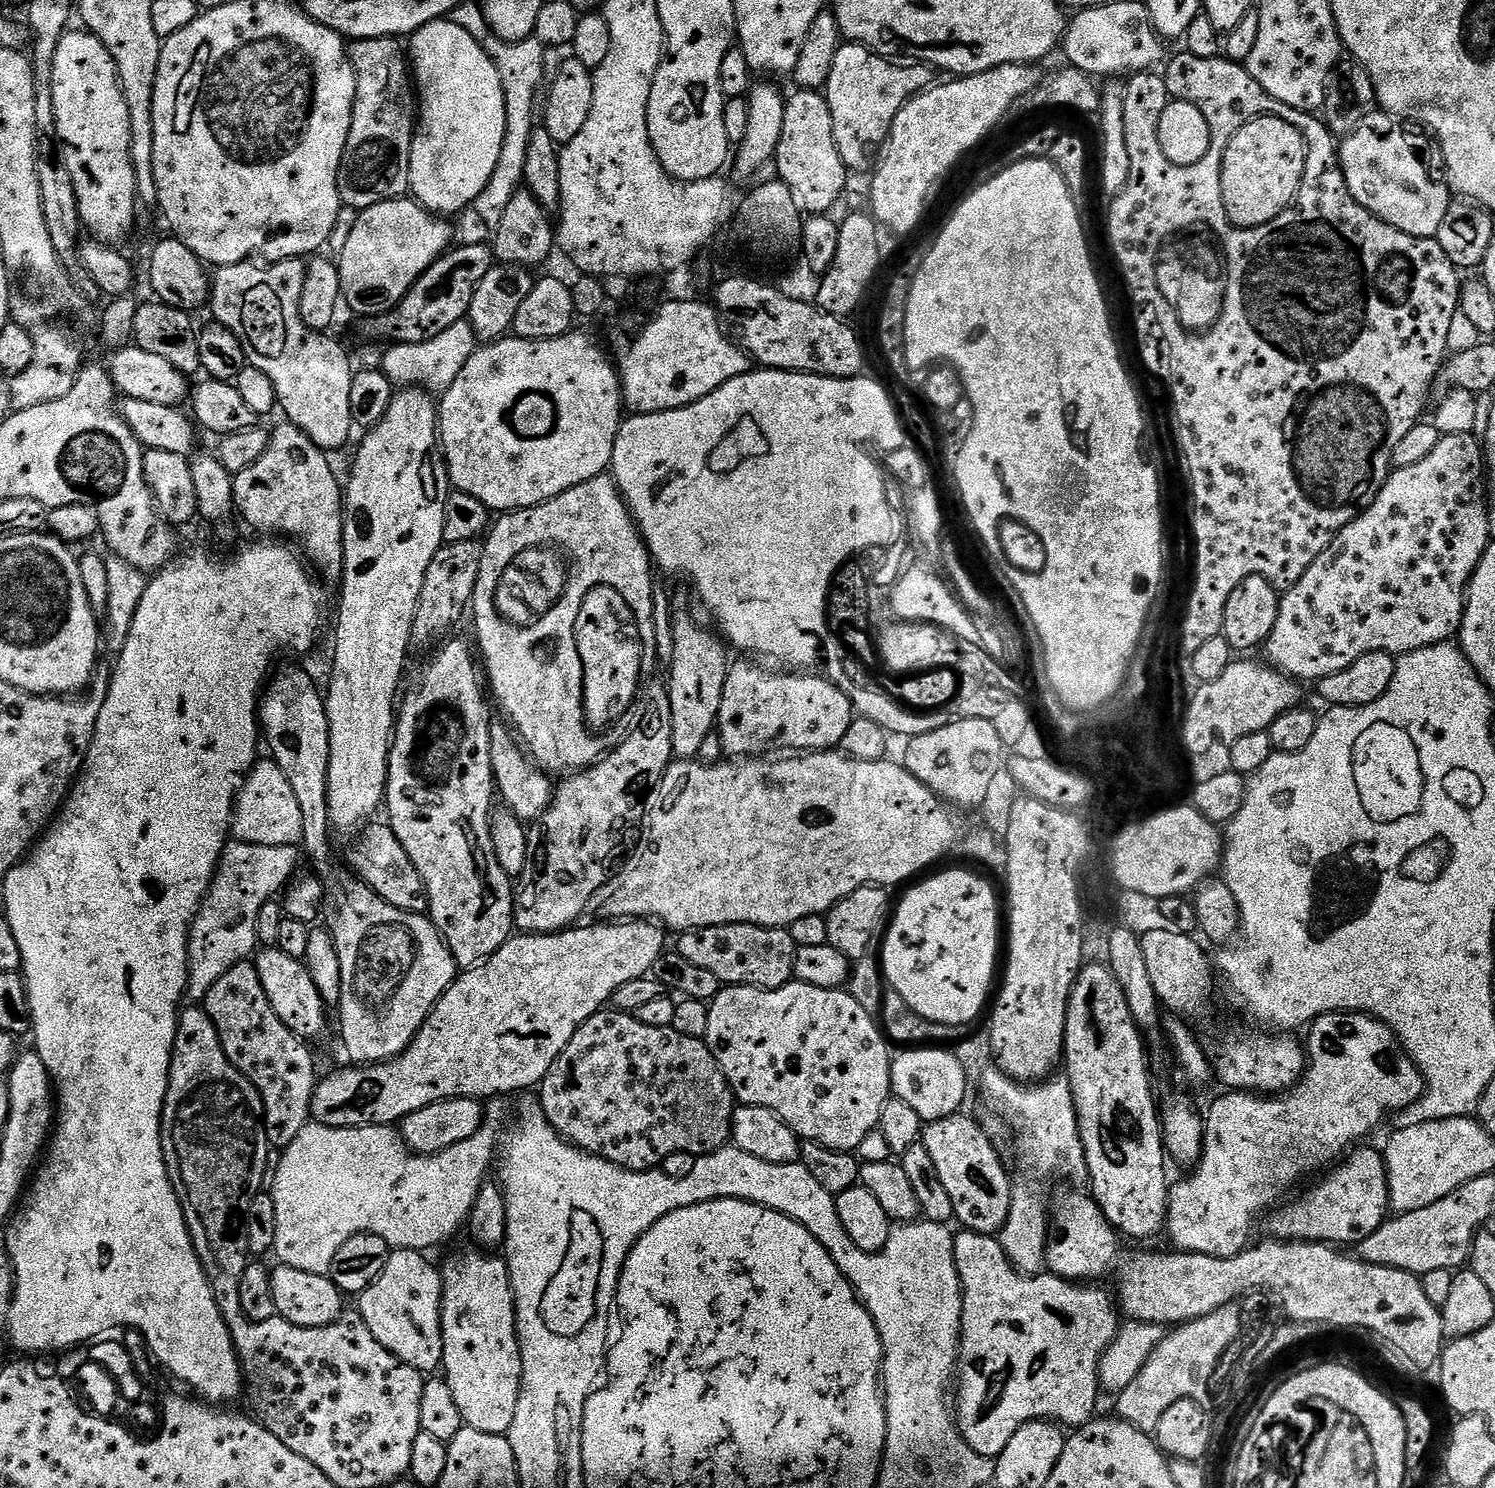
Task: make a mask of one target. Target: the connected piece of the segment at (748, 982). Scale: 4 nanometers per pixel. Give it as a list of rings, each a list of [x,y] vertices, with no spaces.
[[[723,924],[692,928],[679,933],[675,951],[720,979],[721,985],[741,984],[747,988],[780,988],[794,976],[794,958],[797,946],[786,928],[767,928],[753,924]]]

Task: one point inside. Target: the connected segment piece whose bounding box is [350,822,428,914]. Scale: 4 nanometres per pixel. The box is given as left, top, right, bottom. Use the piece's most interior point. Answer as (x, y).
(378, 859)

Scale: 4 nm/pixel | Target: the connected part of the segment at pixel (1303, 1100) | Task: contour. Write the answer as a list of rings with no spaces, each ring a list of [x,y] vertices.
[[[1325,1012],[1324,1015],[1313,1020],[1307,1029],[1308,1040],[1306,1039],[1306,1067],[1304,1077],[1296,1083],[1295,1088],[1287,1094],[1253,1094],[1250,1092],[1237,1092],[1235,1090],[1225,1091],[1225,1096],[1220,1096],[1208,1108],[1208,1116],[1203,1117],[1204,1121],[1204,1149],[1200,1155],[1200,1161],[1191,1169],[1192,1172],[1185,1180],[1180,1180],[1171,1185],[1168,1194],[1168,1219],[1166,1221],[1166,1233],[1172,1239],[1171,1247],[1182,1252],[1197,1252],[1214,1258],[1230,1260],[1232,1257],[1249,1247],[1252,1236],[1252,1227],[1256,1219],[1273,1211],[1289,1195],[1288,1191],[1295,1186],[1299,1180],[1315,1174],[1319,1168],[1328,1170],[1333,1167],[1351,1149],[1359,1145],[1380,1123],[1400,1111],[1401,1108],[1410,1107],[1418,1097],[1424,1094],[1425,1086],[1422,1074],[1418,1066],[1409,1056],[1405,1054],[1400,1041],[1382,1021],[1374,1016],[1366,1016],[1362,1012]]]

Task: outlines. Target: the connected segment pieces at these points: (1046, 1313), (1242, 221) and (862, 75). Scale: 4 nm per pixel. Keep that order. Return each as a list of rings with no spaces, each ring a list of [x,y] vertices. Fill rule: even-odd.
[[[960,1230],[954,1236],[954,1262],[960,1275],[960,1288],[964,1292],[962,1298],[962,1326],[960,1327],[960,1356],[956,1359],[956,1375],[954,1377],[954,1419],[959,1428],[962,1438],[978,1454],[989,1458],[998,1458],[1004,1456],[1006,1446],[1014,1434],[1024,1424],[1032,1420],[1045,1419],[1049,1422],[1055,1422],[1057,1425],[1069,1424],[1069,1429],[1075,1430],[1082,1424],[1087,1424],[1093,1419],[1096,1408],[1096,1395],[1101,1395],[1100,1375],[1098,1366],[1100,1365],[1100,1356],[1105,1350],[1106,1341],[1110,1336],[1108,1323],[1112,1320],[1111,1308],[1114,1308],[1114,1300],[1104,1292],[1099,1292],[1099,1287],[1085,1286],[1080,1282],[1063,1280],[1061,1276],[1051,1274],[1037,1274],[1035,1276],[1026,1276],[1018,1271],[1010,1262],[1006,1250],[1001,1246],[999,1239],[995,1235],[987,1236],[981,1232],[969,1232]],[[1092,1332],[1100,1332],[1096,1340],[1088,1340]]]
[[[1259,116],[1242,126],[1222,158],[1222,199],[1229,220],[1238,228],[1257,228],[1283,216],[1304,184],[1308,147],[1302,134],[1282,116]]]
[[[841,43],[838,54],[834,54],[834,70],[830,70],[826,95],[834,118],[836,149],[849,170],[867,173],[875,165],[898,110],[933,83],[932,75],[933,69],[927,64],[897,62],[863,44]]]

